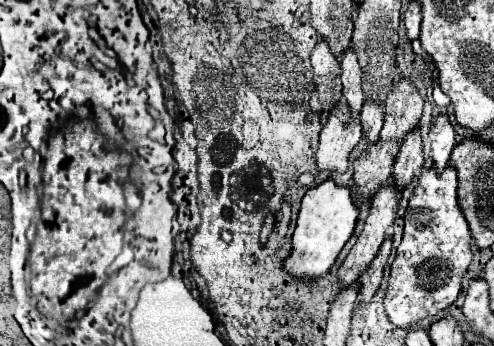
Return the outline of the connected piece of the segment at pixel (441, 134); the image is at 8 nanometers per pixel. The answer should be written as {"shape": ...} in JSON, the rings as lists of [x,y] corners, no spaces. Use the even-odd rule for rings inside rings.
{"shape":[[[440,114],[432,128],[430,128],[430,140],[432,140],[432,158],[434,158],[434,168],[438,172],[444,170],[444,166],[450,160],[450,152],[456,146],[454,138],[454,128],[450,124],[448,114]]]}

